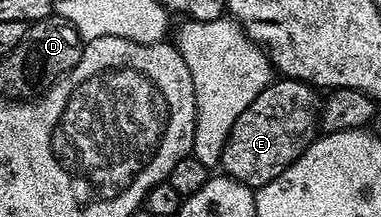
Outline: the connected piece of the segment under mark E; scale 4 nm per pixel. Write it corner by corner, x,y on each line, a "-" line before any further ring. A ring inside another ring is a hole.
285,76
271,81
265,86
244,108
244,112
238,114
238,118
232,124
230,130
225,131
226,143
222,146
222,166
229,177
242,182
248,187
257,188
275,180
286,168
288,168
316,138
320,130
320,97
319,91
309,82
301,82
295,78

